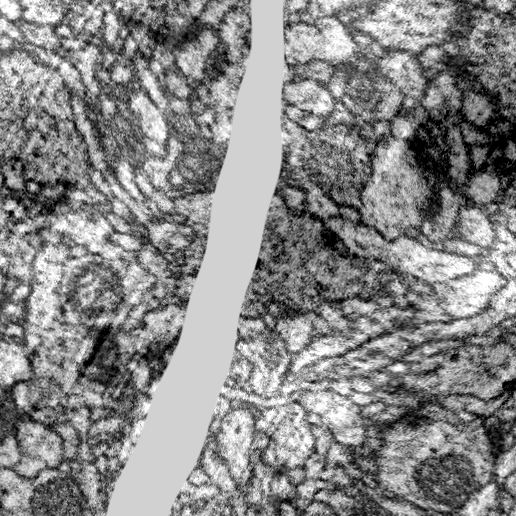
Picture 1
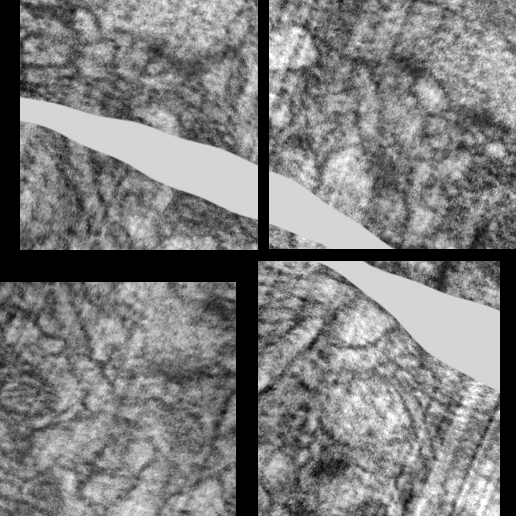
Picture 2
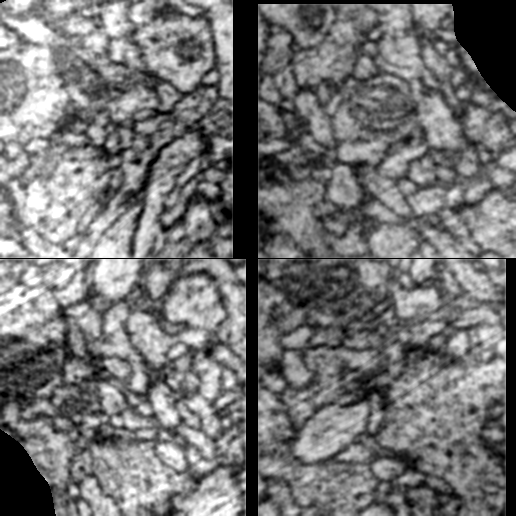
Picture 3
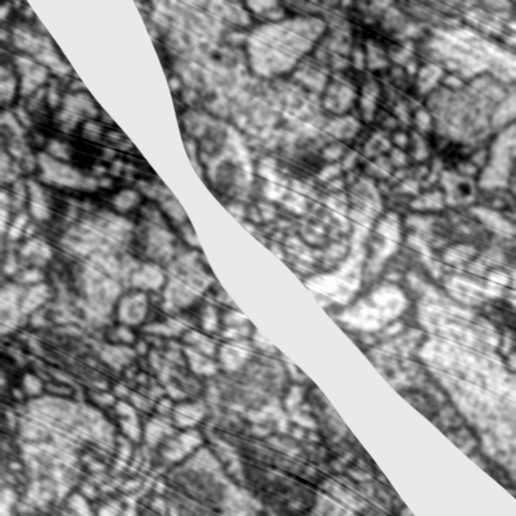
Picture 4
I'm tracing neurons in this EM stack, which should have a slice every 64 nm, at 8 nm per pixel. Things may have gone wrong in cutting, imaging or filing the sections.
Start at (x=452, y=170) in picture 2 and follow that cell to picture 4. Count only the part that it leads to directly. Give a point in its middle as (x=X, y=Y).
(x=458, y=191)

